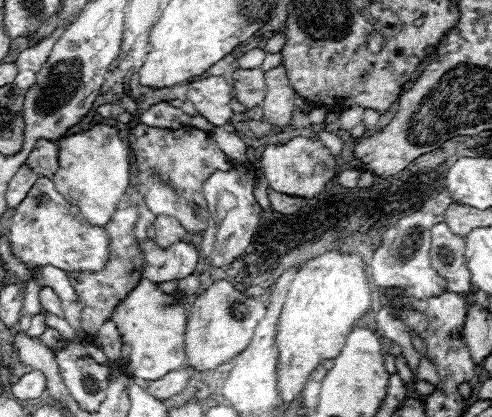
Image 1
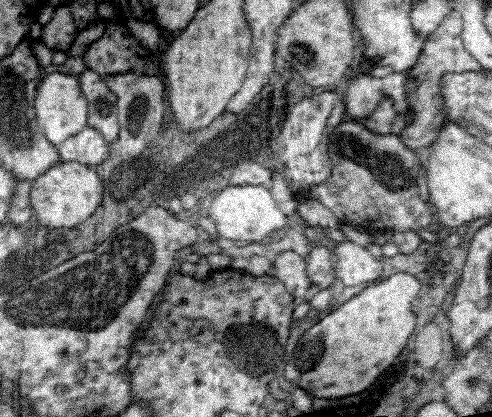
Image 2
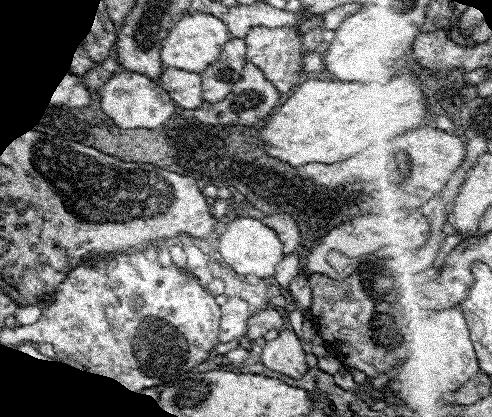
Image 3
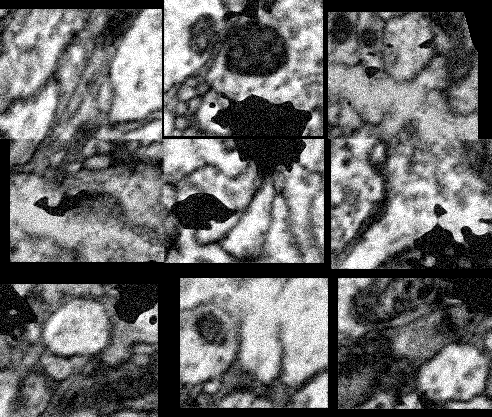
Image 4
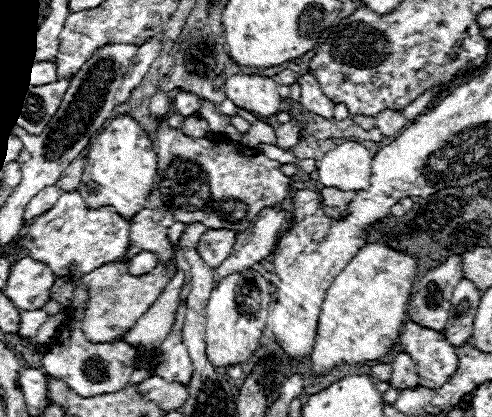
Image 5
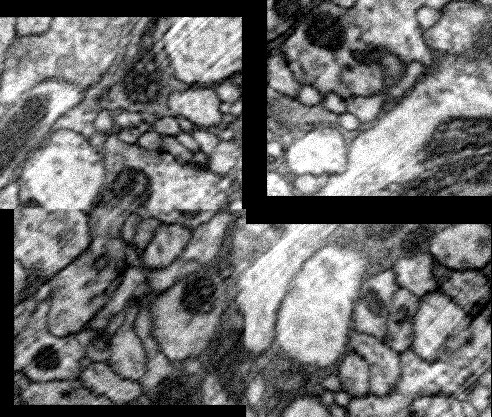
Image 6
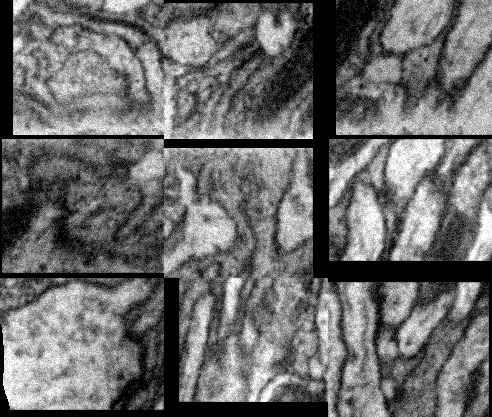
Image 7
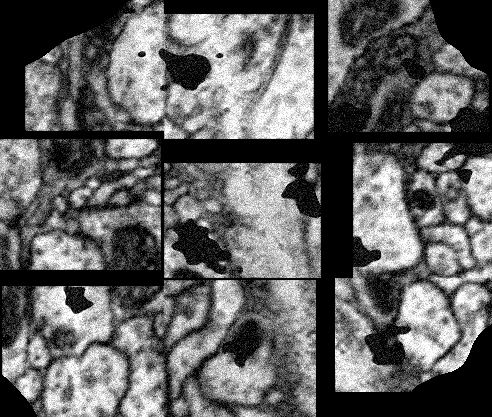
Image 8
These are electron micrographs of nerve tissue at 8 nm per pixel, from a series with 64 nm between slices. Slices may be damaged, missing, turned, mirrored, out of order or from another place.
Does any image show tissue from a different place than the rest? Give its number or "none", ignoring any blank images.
7

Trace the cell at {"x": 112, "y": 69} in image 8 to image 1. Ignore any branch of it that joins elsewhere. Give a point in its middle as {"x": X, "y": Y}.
{"x": 220, "y": 7}

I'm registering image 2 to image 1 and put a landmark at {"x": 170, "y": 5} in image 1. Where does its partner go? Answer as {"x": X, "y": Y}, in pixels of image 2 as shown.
{"x": 397, "y": 346}

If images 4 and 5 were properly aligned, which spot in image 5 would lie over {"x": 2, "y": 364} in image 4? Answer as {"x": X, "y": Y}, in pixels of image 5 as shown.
{"x": 280, "y": 193}

